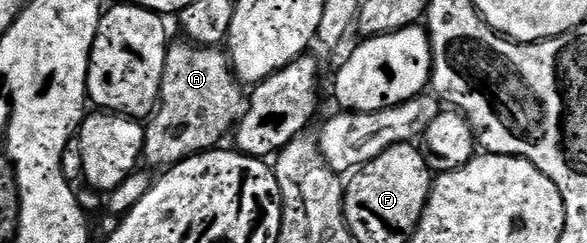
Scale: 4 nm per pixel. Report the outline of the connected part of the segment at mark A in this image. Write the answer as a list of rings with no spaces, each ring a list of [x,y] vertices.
[[[183,42],[173,43],[166,54],[166,66],[162,74],[160,102],[152,113],[144,130],[143,163],[149,169],[167,170],[174,164],[181,164],[186,158],[197,156],[199,152],[211,152],[224,135],[231,133],[239,124],[248,109],[245,85],[236,79],[232,61],[219,47],[202,48],[198,44]]]

